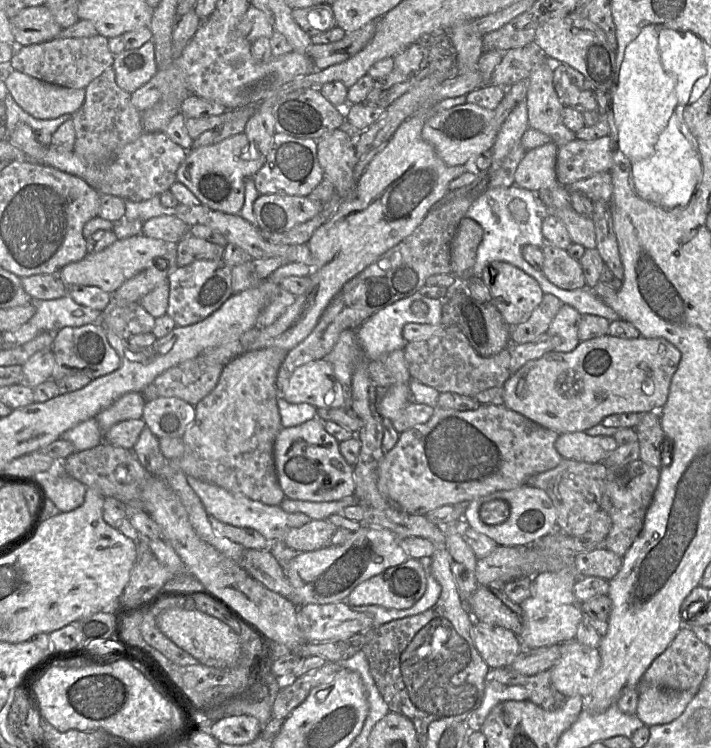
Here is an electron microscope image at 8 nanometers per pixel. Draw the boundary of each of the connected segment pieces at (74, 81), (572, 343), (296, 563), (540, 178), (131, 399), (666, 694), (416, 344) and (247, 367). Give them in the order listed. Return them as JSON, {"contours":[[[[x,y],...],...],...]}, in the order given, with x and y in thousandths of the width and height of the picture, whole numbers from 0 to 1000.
{"contours":[[[[138,45],[122,51],[76,51],[39,61],[23,61],[10,88],[58,108],[103,119],[120,119],[149,92],[159,90],[162,74],[153,66],[153,52]]],[[[789,408],[768,444],[776,457],[776,469],[797,472],[814,461],[813,439],[817,422],[805,409]]],[[[509,702],[480,729],[421,738],[404,753],[401,767],[421,797],[421,810],[464,807],[487,803],[505,781],[575,746],[554,713],[540,706],[526,707]]],[[[772,190],[741,202],[724,230],[723,247],[751,258],[783,247],[785,199],[779,190]]],[[[181,524],[143,548],[136,559],[143,582],[166,564],[200,560],[204,533],[195,524]]],[[[903,908],[897,917],[896,959],[911,972],[917,969],[932,969],[952,961],[966,941],[977,932],[970,924],[944,924],[921,917],[904,916]]],[[[644,434],[629,436],[602,453],[572,457],[567,469],[578,505],[617,525],[636,524],[667,531],[684,520],[707,516],[719,503],[719,472],[713,465],[695,476],[678,477],[667,468]]],[[[390,464],[352,468],[314,489],[302,519],[273,543],[274,559],[255,586],[262,599],[259,608],[252,614],[241,614],[262,636],[307,648],[325,658],[340,659],[376,675],[392,675],[401,667],[387,624],[385,592],[399,572],[390,544],[388,505],[402,472]]]]}

